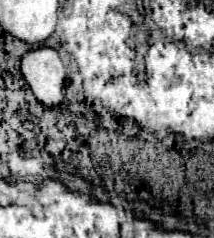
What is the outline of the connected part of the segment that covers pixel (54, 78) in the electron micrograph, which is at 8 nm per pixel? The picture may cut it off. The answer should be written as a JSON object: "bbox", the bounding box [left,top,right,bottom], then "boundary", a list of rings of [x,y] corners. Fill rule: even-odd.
{"bbox":[20,47,66,107],"boundary":[[[38,47],[22,57],[20,71],[38,101],[48,107],[60,105],[66,87],[66,69],[52,47]]]}

